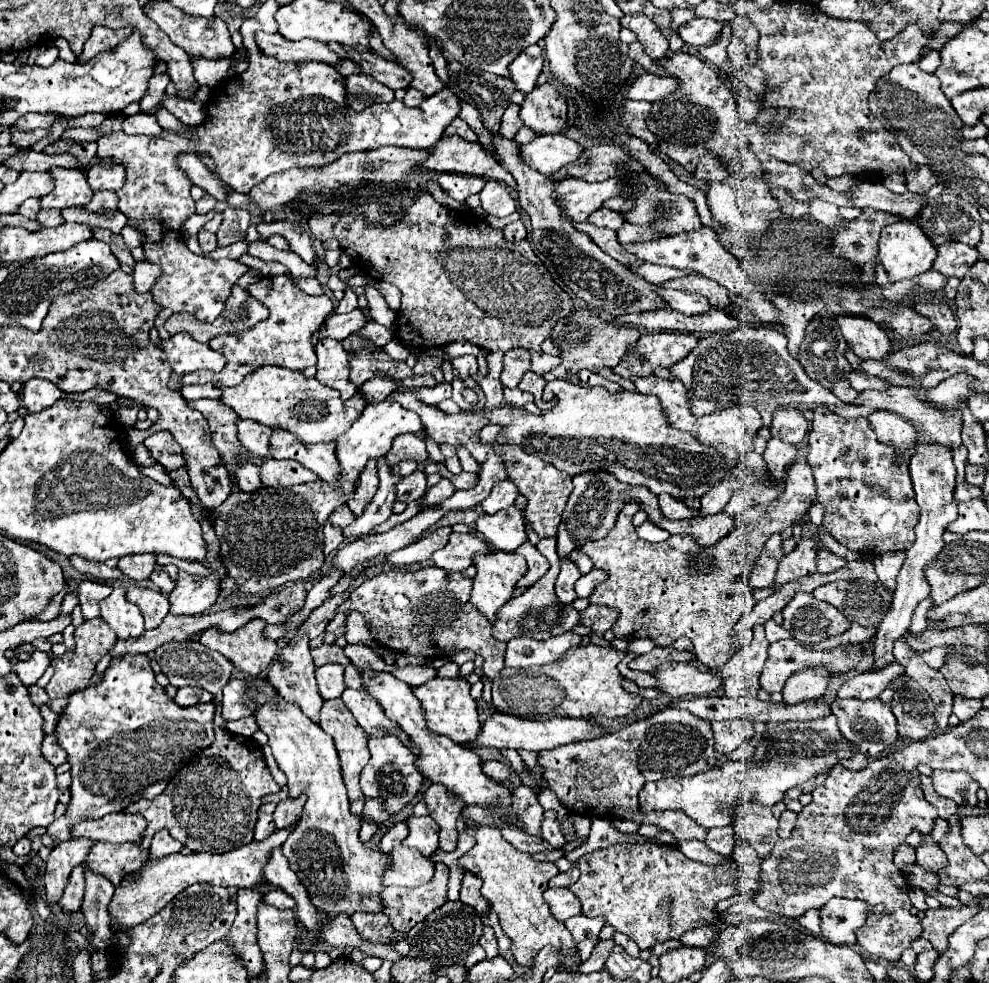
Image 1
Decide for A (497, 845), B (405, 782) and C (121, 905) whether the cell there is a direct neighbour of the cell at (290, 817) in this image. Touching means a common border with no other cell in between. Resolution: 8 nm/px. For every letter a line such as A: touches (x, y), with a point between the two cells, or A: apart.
A: apart
B: apart
C: touches (284, 828)

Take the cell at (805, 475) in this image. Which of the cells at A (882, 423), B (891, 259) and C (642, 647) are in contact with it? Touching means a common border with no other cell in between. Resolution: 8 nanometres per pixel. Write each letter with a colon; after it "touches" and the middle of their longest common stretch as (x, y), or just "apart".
A: apart
B: apart
C: touches (643, 638)

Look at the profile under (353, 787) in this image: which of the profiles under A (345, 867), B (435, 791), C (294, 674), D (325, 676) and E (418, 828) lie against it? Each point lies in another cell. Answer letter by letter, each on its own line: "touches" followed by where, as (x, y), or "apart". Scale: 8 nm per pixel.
A: touches (340, 770)
B: apart
C: touches (320, 712)
D: touches (332, 697)
E: apart

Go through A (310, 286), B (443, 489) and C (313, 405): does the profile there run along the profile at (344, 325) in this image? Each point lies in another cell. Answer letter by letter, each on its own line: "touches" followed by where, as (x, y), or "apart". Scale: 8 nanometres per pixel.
A: apart
B: apart
C: apart

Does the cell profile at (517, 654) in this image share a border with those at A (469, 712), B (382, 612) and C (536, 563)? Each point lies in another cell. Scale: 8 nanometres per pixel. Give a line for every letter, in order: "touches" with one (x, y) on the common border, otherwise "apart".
A: apart
B: touches (504, 655)
C: apart

